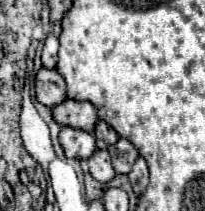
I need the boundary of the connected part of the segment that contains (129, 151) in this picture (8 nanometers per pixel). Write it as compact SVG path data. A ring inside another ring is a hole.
M119 138L117 144L109 146L109 152L111 152L113 166L115 166L117 174L129 174L133 164L135 164L135 160L139 158L137 148L129 140L125 140L125 138Z

